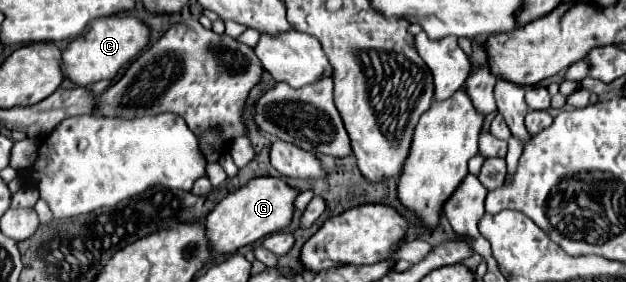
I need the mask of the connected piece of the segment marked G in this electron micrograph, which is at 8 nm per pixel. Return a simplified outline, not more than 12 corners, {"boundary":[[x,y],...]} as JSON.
{"boundary":[[255,178],[205,218],[209,248],[231,254],[291,222],[297,190]]}

